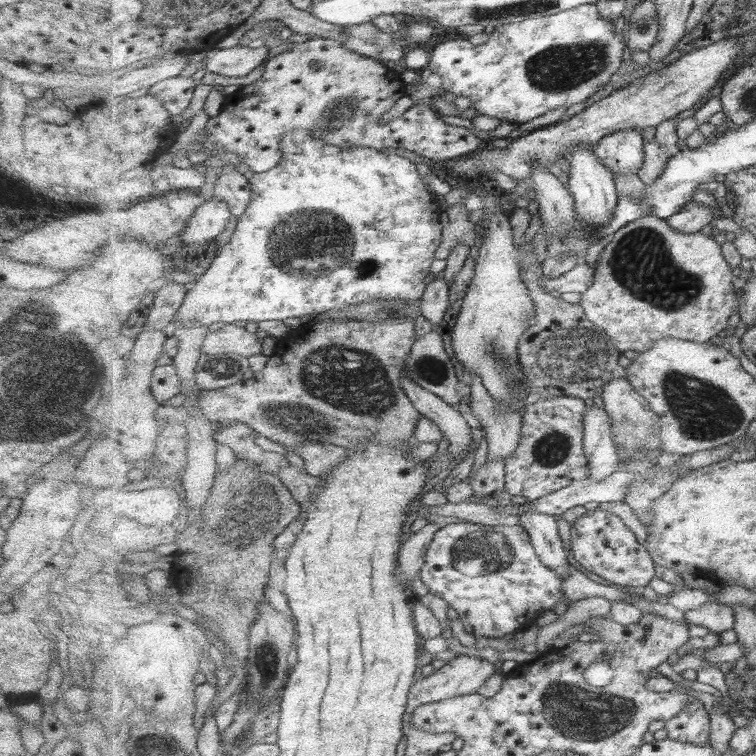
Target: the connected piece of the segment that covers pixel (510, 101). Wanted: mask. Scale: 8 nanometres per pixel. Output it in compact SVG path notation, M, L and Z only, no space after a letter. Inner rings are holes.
M582 5L552 16L501 25L489 36L480 46L469 40L447 40L438 44L431 52L428 68L441 76L441 88L465 96L481 115L514 124L529 122L562 106L568 108L594 100L609 78L621 68L619 64L625 52L623 36L615 34L615 26L602 18L596 5Z

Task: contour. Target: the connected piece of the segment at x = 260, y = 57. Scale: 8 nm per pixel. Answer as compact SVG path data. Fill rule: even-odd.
M264 45L261 48L237 46L234 48L214 48L205 51L201 61L201 69L231 78L241 78L251 74L257 66L263 65L263 60L269 56L271 48Z

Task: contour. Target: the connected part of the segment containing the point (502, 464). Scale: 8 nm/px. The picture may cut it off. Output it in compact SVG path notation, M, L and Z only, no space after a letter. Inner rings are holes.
M506 458L485 462L472 479L475 500L504 498L506 493Z

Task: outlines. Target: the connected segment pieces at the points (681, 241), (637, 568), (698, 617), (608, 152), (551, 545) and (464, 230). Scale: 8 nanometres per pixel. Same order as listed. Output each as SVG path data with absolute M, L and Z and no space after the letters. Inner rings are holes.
M657 216L639 217L637 220L629 222L627 226L623 226L621 230L618 230L611 236L611 242L605 247L605 251L601 254L596 266L597 267L594 268L595 283L581 295L581 301L579 303L588 315L588 319L593 322L593 324L605 330L611 340L613 340L614 345L622 351L635 350L642 353L653 348L653 345L655 345L657 341L667 337L685 339L691 342L709 342L713 336L722 336L723 330L729 326L731 314L739 313L741 310L741 302L739 302L739 296L735 296L735 286L733 286L735 274L733 274L729 262L725 260L725 256L721 254L721 246L719 246L717 240L715 240L715 231L709 236L705 236L705 234L700 231L689 234L685 233L685 231L677 231L675 227L669 225L667 219L657 218Z
M597 508L583 514L570 528L570 542L572 554L584 570L620 588L631 587L641 591L657 576L657 563L647 547L639 542L635 532L631 532L617 514L609 510Z
M708 600L697 610L685 612L685 620L687 623L704 626L721 636L731 635L735 624L735 609L733 606Z
M631 127L603 137L594 149L601 162L619 175L638 173L646 159L644 146L643 129Z
M527 512L519 516L520 524L531 537L533 547L540 555L541 561L567 580L574 572L573 566L567 562L565 546L559 536L556 516L549 516L541 512Z
M455 203L445 210L448 214L449 222L445 225L445 230L441 232L441 244L435 250L433 259L446 260L457 243L475 244L475 240L480 240L477 233L477 222L471 219L471 211L465 208L464 203Z

